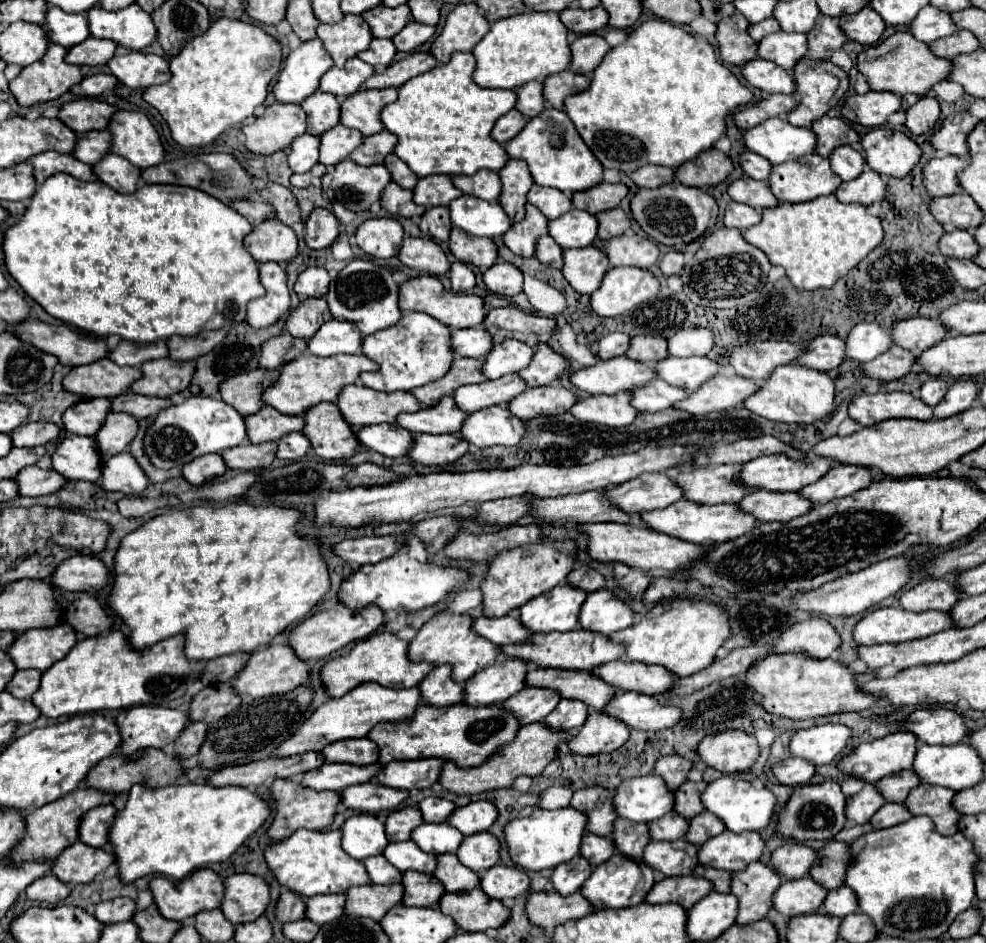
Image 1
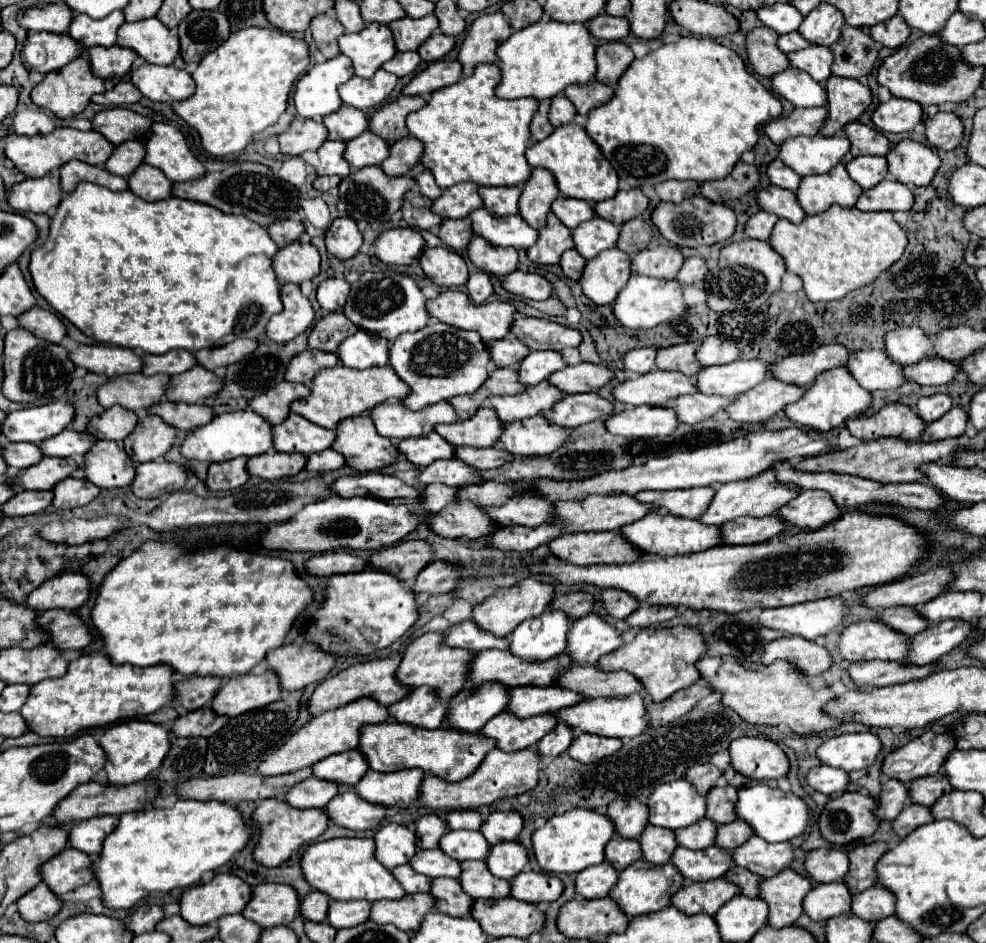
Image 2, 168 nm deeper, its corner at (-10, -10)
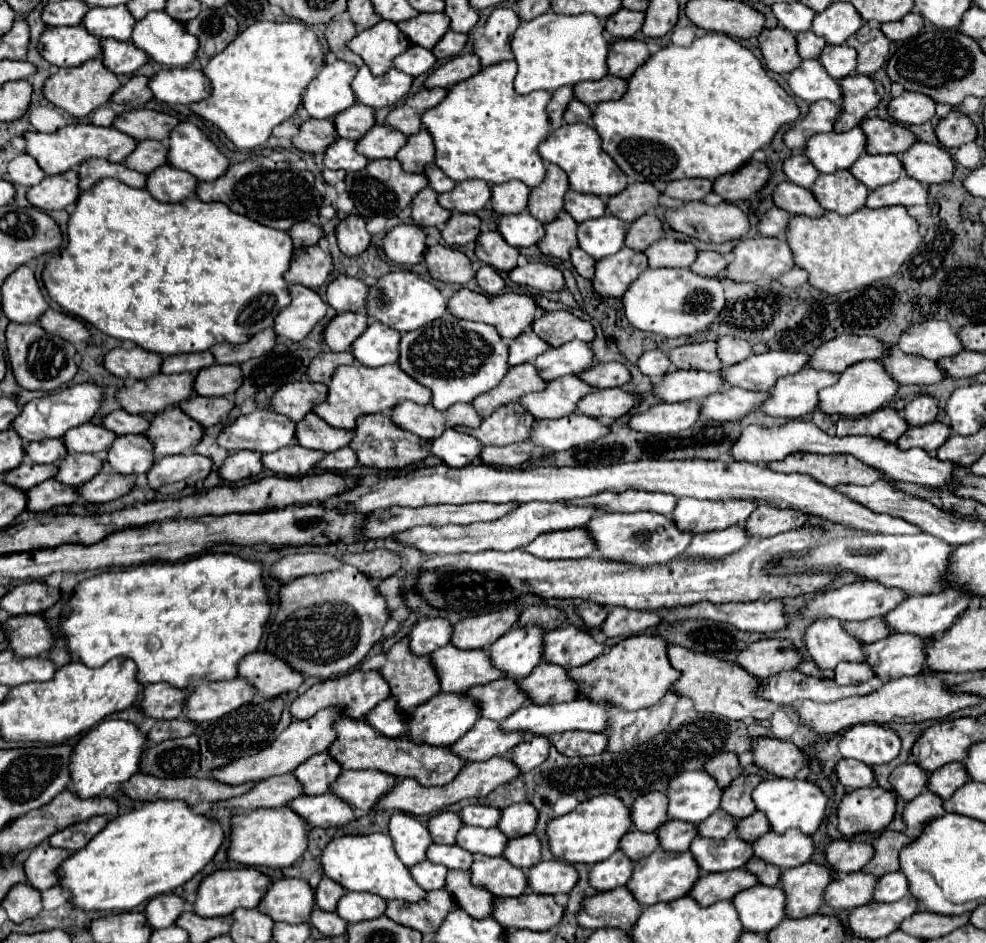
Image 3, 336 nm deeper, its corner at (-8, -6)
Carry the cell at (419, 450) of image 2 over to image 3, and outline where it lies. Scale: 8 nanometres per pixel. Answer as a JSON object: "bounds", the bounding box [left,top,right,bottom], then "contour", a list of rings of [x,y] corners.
{"bounds":[432,428,482,468],"contour":[[[454,428],[446,430],[442,438],[432,440],[432,454],[454,468],[462,468],[466,464],[480,460],[480,452],[482,444],[476,436],[468,436]]]}

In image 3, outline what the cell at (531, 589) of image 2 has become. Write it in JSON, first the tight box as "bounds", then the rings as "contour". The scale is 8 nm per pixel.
{"bounds":[450,604,518,650],"contour":[[[508,604],[504,610],[488,612],[474,618],[464,618],[454,624],[450,644],[460,650],[472,650],[472,648],[490,648],[504,632],[508,632],[514,626],[514,620],[518,618],[518,610],[514,604]]]}

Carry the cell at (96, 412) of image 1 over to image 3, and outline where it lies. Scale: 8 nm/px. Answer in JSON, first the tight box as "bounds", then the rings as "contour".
{"bounds":[102,410,150,434],"contour":[[[116,410],[108,416],[104,416],[102,426],[112,430],[114,434],[144,434],[150,426],[150,420],[140,414],[130,414],[126,410]]]}

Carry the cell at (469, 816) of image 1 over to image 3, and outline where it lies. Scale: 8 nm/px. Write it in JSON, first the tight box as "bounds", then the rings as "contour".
{"bounds":[498,804,538,838],"contour":[[[512,804],[510,808],[502,810],[502,820],[498,822],[498,828],[508,838],[518,838],[532,834],[538,822],[538,810],[532,804]]]}

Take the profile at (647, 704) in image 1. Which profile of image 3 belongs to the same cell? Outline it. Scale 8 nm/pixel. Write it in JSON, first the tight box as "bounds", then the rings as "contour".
{"bounds":[500,700,608,736],"contour":[[[572,700],[562,704],[524,704],[514,714],[510,714],[506,720],[500,722],[500,728],[504,732],[530,732],[534,736],[556,736],[568,730],[592,730],[592,732],[604,732],[608,724],[608,712],[602,708],[602,704],[586,704],[586,700]]]}

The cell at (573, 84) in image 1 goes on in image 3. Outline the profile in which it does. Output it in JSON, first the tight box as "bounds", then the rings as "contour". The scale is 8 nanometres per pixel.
{"bounds":[574,76,628,104],"contour":[[[604,76],[602,80],[576,84],[574,96],[584,104],[600,104],[606,100],[620,100],[620,96],[628,90],[628,80],[616,76]]]}

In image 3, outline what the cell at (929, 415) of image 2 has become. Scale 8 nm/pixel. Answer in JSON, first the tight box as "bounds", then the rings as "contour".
{"bounds":[904,396,938,426],"contour":[[[916,396],[912,402],[904,408],[904,420],[908,426],[922,426],[936,420],[938,414],[938,402],[930,396]]]}

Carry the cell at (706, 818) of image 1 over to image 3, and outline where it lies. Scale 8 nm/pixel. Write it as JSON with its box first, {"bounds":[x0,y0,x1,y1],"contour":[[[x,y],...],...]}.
{"bounds":[736,810,770,842],"contour":[[[756,810],[752,816],[738,820],[736,832],[742,840],[746,842],[756,842],[758,838],[762,838],[764,834],[770,832],[770,822],[766,818],[766,814],[762,814],[760,810]]]}

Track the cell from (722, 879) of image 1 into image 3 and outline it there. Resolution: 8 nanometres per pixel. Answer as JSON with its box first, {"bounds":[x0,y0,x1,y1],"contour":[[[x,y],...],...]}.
{"bounds":[746,856,780,886],"contour":[[[756,856],[746,864],[746,870],[754,872],[758,876],[758,880],[766,886],[776,886],[780,882],[780,868],[776,868],[774,864],[770,864],[766,860],[760,860]]]}

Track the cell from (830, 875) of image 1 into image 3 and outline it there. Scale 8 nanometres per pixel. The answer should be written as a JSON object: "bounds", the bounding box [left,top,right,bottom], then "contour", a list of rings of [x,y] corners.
{"bounds":[864,830,914,876],"contour":[[[884,830],[880,834],[880,838],[874,842],[874,858],[870,860],[870,864],[864,866],[864,872],[870,872],[874,876],[884,876],[888,872],[896,872],[900,870],[900,862],[898,862],[898,854],[902,848],[906,848],[914,838],[902,834],[902,832],[894,832],[894,830]]]}

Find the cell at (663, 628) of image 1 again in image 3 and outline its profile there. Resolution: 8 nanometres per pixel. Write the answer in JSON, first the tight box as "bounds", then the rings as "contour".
{"bounds":[568,636,680,712],"contour":[[[630,636],[612,646],[608,654],[594,658],[590,664],[568,670],[568,676],[578,684],[580,698],[604,702],[610,708],[618,708],[624,712],[650,708],[652,704],[658,704],[658,700],[662,700],[662,696],[670,690],[676,676],[680,674],[670,666],[666,646],[668,642],[658,636]]]}

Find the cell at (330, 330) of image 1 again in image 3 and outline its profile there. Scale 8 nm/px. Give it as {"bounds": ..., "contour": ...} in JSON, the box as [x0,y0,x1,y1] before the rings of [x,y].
{"bounds":[352,322,400,366],"contour":[[[374,322],[366,328],[366,332],[352,344],[352,354],[364,366],[386,366],[398,362],[400,350],[400,332],[382,324]]]}

